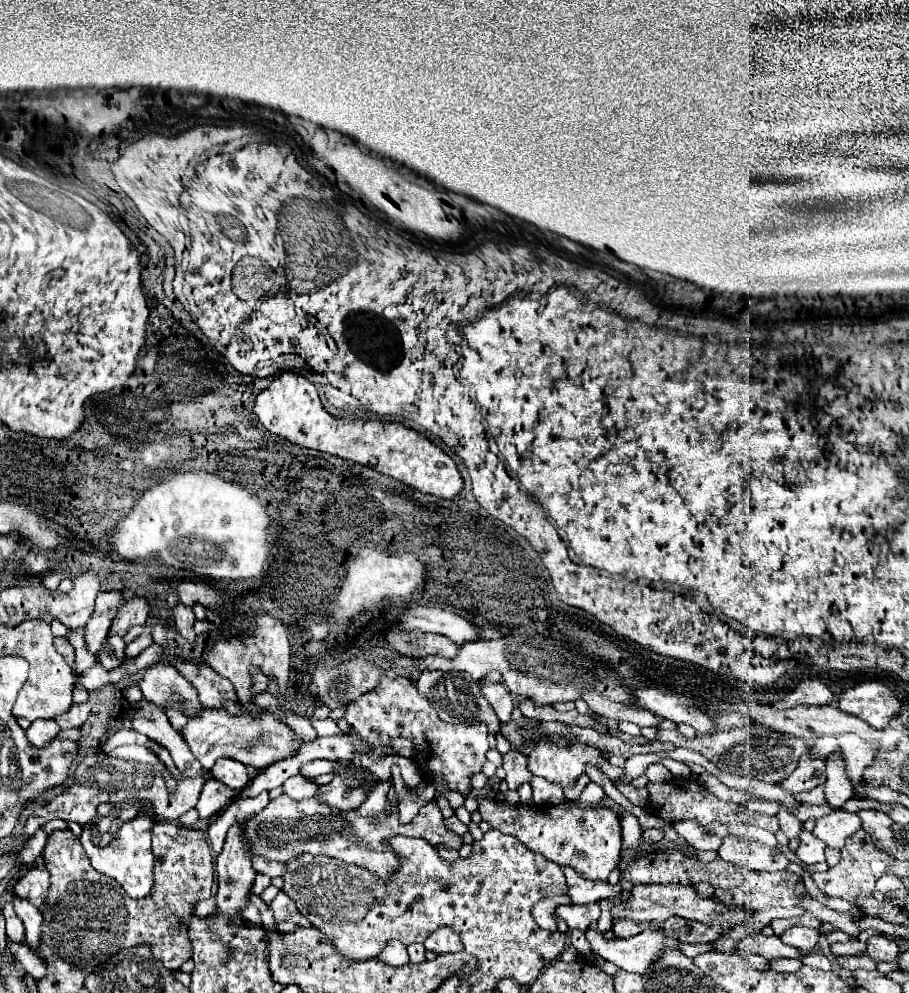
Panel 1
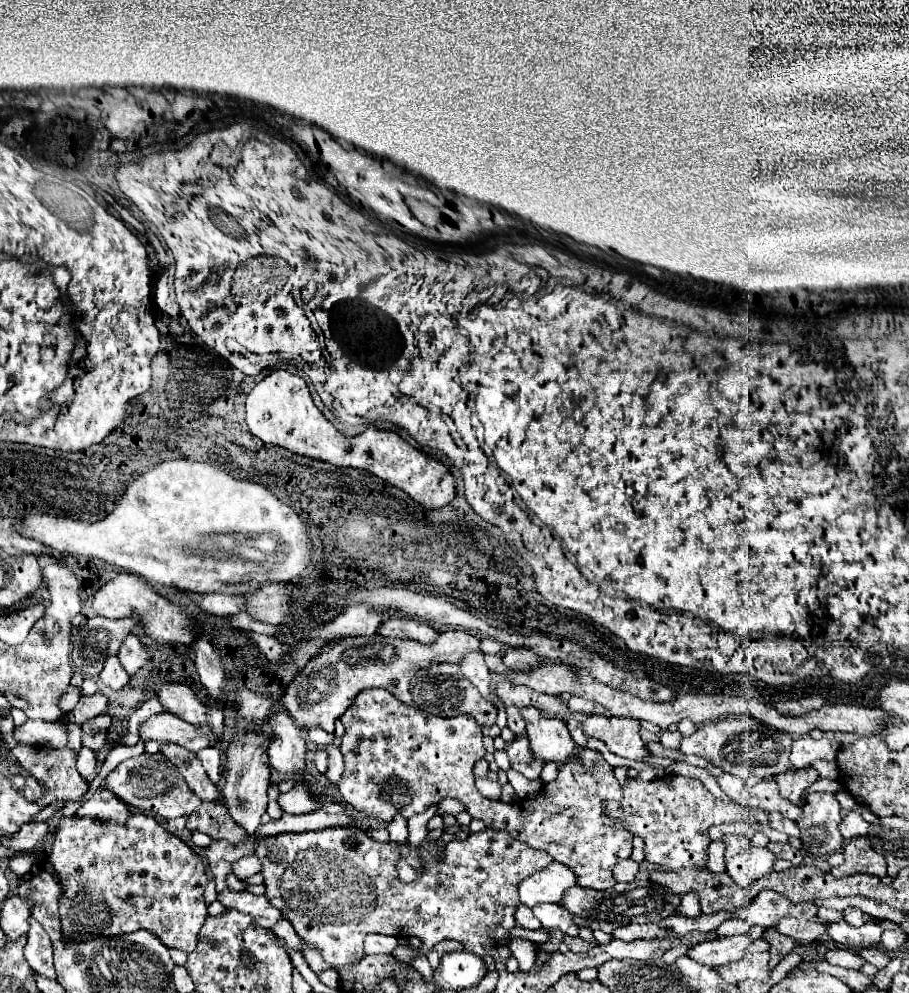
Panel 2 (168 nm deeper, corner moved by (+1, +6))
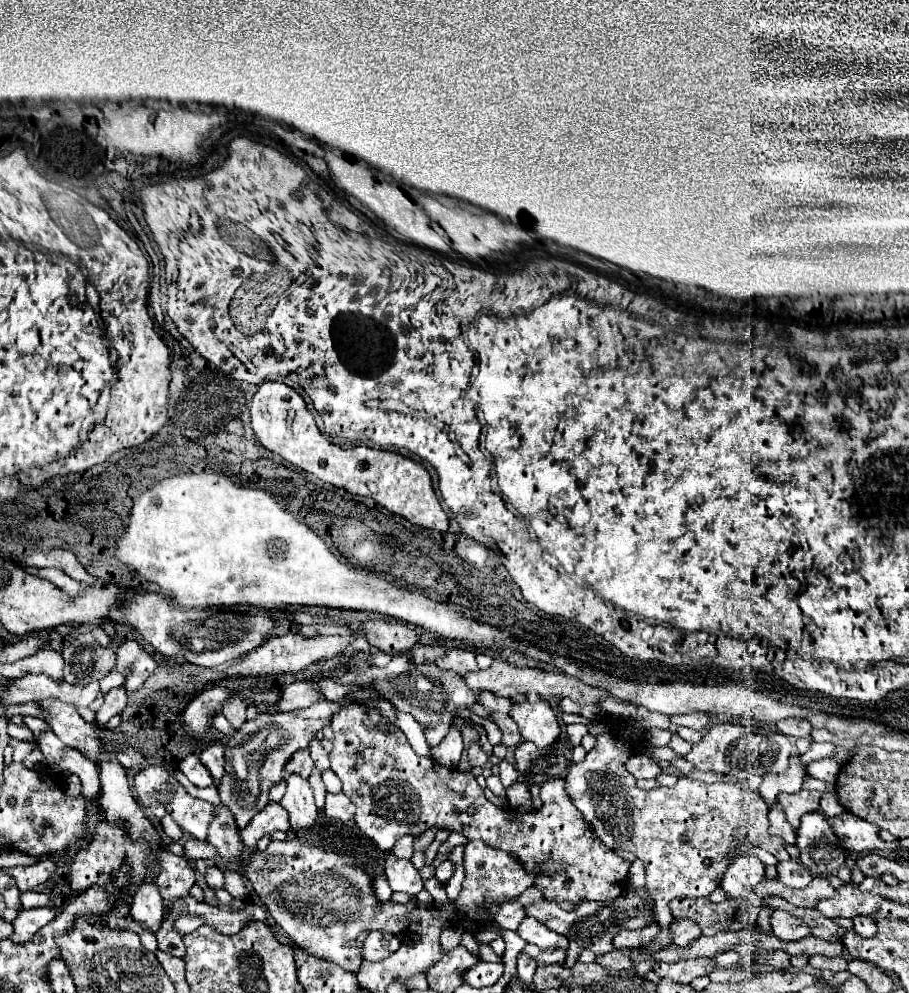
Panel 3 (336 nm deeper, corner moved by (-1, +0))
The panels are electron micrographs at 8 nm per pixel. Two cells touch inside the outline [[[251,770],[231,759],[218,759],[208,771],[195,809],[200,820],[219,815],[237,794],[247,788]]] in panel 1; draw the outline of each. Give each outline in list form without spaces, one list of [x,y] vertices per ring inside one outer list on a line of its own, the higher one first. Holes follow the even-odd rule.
[[[218,759],[212,768],[208,771],[207,776],[219,780],[225,784],[236,795],[247,788],[251,770],[246,765],[231,759]]]
[[[206,776],[205,784],[203,784],[199,800],[195,806],[199,819],[210,821],[211,818],[219,815],[221,811],[225,811],[227,805],[236,798],[235,791],[231,791],[219,780]]]

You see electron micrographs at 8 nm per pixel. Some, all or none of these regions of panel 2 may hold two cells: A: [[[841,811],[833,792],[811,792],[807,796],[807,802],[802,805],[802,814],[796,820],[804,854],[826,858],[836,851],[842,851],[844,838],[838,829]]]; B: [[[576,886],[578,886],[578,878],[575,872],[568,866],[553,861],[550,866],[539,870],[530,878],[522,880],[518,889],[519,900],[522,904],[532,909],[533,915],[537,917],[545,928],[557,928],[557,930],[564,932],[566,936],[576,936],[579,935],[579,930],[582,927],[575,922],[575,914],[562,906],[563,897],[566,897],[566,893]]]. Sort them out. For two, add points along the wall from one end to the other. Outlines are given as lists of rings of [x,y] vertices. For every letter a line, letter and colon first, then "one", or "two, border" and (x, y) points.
A: one
B: two, border (561, 903), (542, 902), (531, 908)

